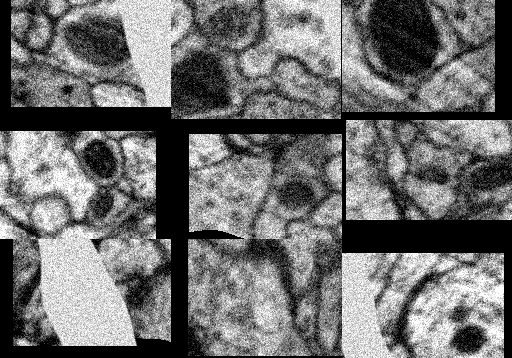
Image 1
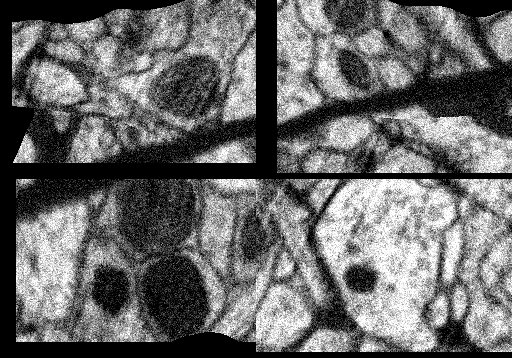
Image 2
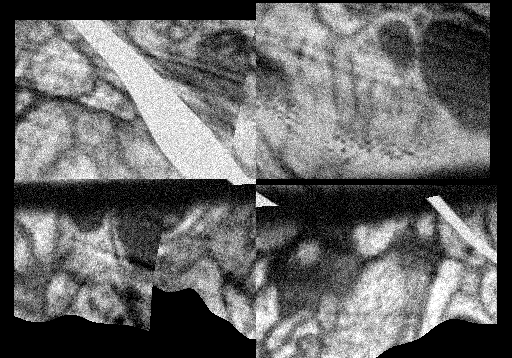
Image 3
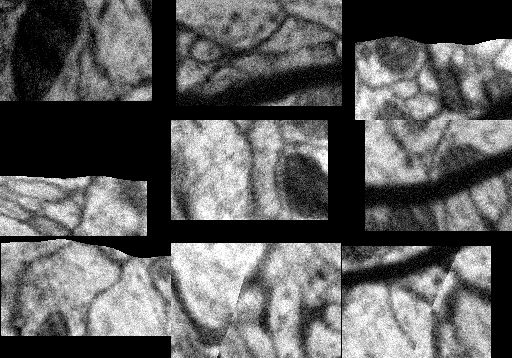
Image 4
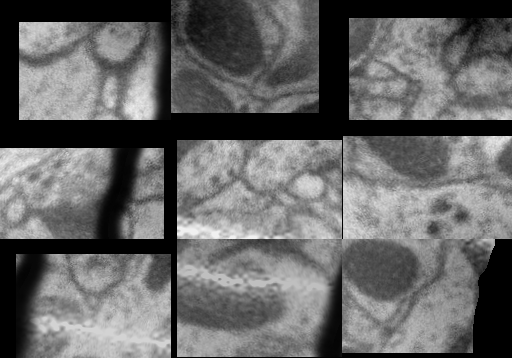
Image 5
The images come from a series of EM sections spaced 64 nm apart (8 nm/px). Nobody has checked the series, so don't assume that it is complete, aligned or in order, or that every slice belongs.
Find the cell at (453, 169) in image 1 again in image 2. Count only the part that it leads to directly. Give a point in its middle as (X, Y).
(487, 322)

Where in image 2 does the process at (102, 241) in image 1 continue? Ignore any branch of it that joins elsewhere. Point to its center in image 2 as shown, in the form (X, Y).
(331, 340)

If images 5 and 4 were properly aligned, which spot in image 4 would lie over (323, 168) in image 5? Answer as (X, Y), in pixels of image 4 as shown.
(186, 35)

